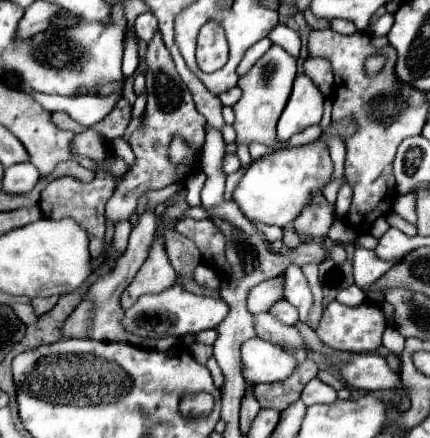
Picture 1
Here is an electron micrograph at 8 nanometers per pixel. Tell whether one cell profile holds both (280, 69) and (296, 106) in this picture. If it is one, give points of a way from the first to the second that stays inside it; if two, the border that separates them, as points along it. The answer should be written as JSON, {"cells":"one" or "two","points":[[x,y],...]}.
{"cells":"two","points":[[283,144],[278,140],[276,126],[292,93],[292,86],[297,72]]}

